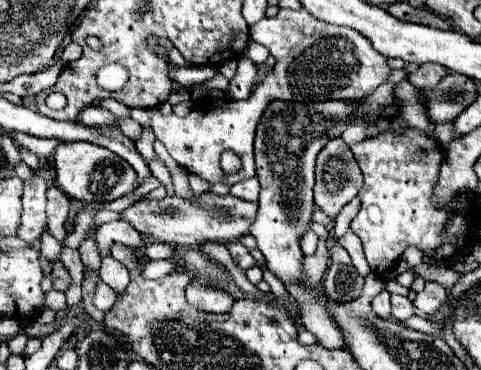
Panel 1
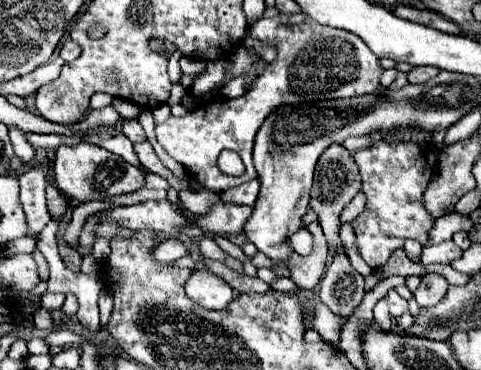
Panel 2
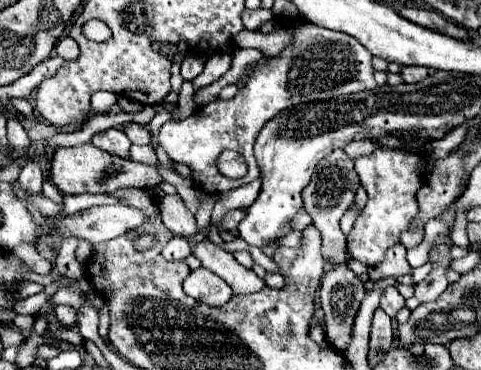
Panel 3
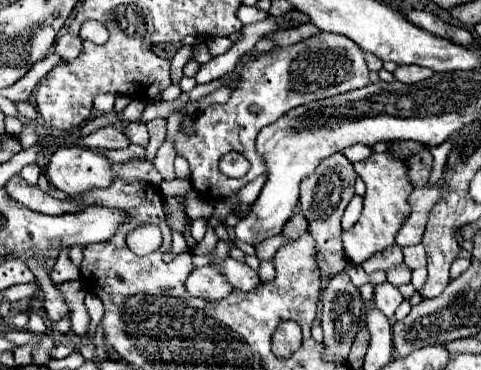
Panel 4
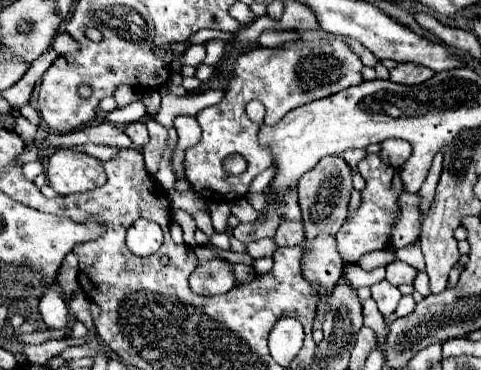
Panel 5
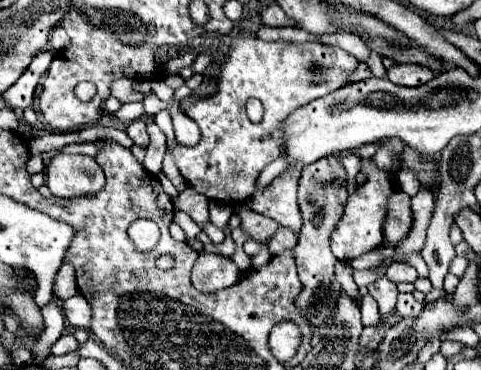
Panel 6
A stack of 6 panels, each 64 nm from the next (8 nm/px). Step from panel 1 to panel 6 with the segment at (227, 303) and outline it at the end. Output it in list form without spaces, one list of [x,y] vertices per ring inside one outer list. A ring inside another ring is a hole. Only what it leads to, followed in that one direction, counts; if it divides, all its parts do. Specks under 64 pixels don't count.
[[[202,250],[194,268],[192,268],[192,284],[200,292],[216,292],[232,286],[240,278],[238,266],[220,254]]]

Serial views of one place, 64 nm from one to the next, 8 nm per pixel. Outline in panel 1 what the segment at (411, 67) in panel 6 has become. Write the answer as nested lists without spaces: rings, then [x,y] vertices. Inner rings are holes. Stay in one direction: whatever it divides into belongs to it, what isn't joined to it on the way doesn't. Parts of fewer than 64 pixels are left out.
[[[422,64],[416,72],[408,74],[408,80],[416,88],[426,88],[426,86],[436,86],[440,78],[444,78],[448,70],[440,68],[440,64]]]

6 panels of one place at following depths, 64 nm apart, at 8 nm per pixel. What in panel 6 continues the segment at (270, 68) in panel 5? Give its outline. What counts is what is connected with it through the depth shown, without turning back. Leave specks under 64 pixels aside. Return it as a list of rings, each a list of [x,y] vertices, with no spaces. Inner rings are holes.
[[[240,30],[232,44],[230,54],[218,74],[218,88],[214,96],[202,98],[184,112],[188,118],[192,118],[200,126],[200,142],[196,146],[174,146],[172,156],[174,162],[194,190],[204,194],[210,200],[222,200],[226,204],[240,204],[246,198],[250,198],[258,188],[256,180],[266,164],[276,160],[280,156],[280,128],[284,120],[292,114],[292,110],[322,98],[336,88],[346,84],[346,78],[356,70],[358,60],[350,54],[346,54],[340,48],[324,46],[324,44],[288,44],[288,42],[262,42],[254,32]],[[248,98],[260,98],[264,106],[264,116],[260,122],[250,122],[246,116],[246,100]]]

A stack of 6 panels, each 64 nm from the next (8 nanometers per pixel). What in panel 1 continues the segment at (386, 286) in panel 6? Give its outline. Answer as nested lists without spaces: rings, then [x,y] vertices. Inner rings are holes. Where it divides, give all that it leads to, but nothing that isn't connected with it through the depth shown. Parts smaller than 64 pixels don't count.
[[[392,294],[390,300],[392,300],[392,316],[394,316],[396,320],[406,320],[408,316],[414,314],[414,304],[412,304],[410,298]]]

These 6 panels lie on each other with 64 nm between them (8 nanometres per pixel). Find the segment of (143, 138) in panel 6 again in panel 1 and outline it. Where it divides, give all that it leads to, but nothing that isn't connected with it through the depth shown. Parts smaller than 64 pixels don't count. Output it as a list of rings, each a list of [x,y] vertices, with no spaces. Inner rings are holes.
[[[122,118],[118,120],[118,128],[130,138],[130,140],[138,140],[140,138],[140,132],[142,132],[142,126],[138,122],[134,122],[132,118]]]

